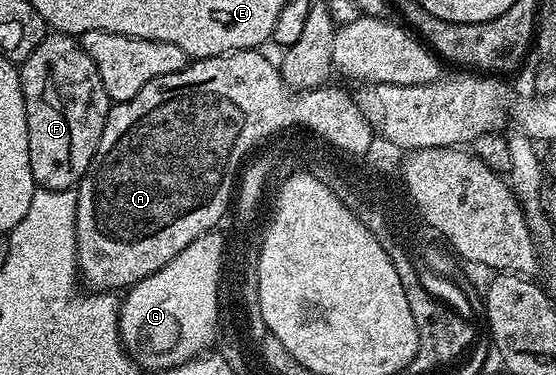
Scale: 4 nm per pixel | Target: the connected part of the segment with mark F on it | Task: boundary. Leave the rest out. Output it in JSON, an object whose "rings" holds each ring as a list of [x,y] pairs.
{"rings":[[[49,33],[19,67],[19,84],[25,101],[29,133],[29,165],[36,188],[70,191],[78,188],[89,169],[113,106],[105,93],[93,57],[83,51],[74,35]]]}

